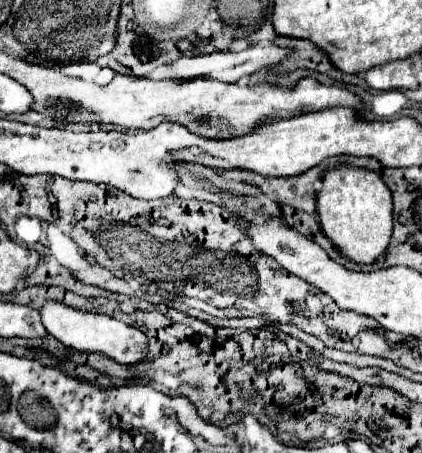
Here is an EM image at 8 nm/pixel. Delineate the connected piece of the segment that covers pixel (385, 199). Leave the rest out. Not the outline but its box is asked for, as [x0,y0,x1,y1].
[316,166,392,264]

